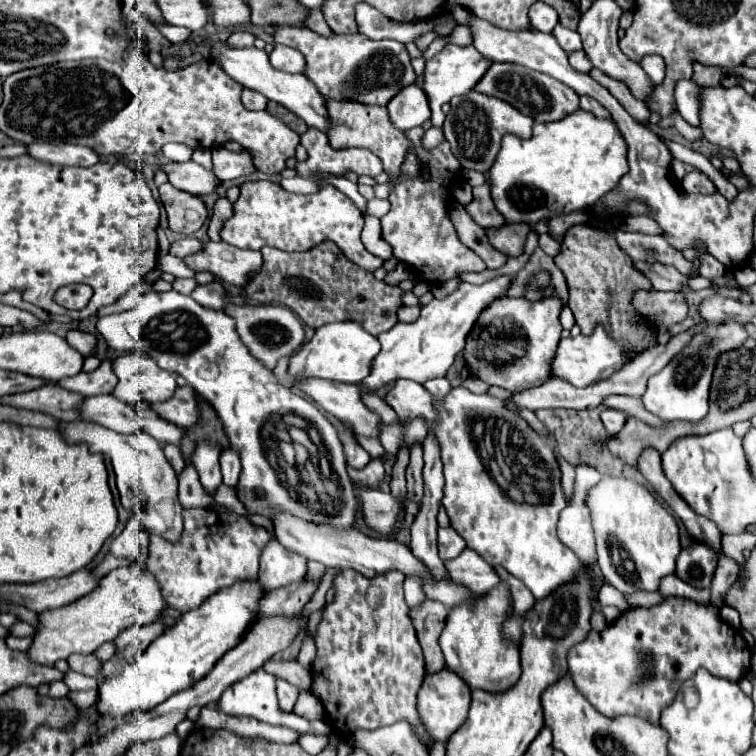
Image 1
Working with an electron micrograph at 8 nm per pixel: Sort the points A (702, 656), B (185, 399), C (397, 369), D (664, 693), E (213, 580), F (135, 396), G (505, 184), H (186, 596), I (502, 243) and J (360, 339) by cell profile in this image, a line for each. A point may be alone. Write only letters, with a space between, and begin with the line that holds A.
A D
B
C
E H
F
G
I
J

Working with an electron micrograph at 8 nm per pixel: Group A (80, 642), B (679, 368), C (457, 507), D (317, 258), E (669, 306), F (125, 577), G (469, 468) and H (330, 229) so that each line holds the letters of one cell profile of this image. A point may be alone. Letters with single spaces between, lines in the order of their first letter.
A F
B
C G
D
E
H

